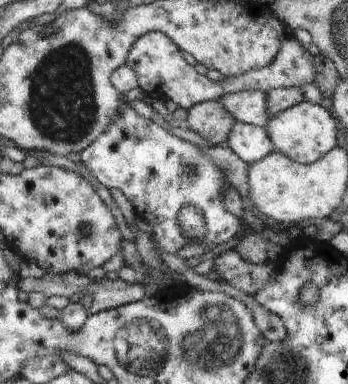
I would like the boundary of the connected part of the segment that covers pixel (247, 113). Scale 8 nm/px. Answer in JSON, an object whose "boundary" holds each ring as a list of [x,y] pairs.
{"boundary":[[[256,90],[222,94],[215,99],[235,121],[258,128],[264,127],[268,122],[266,100],[267,93]]]}

